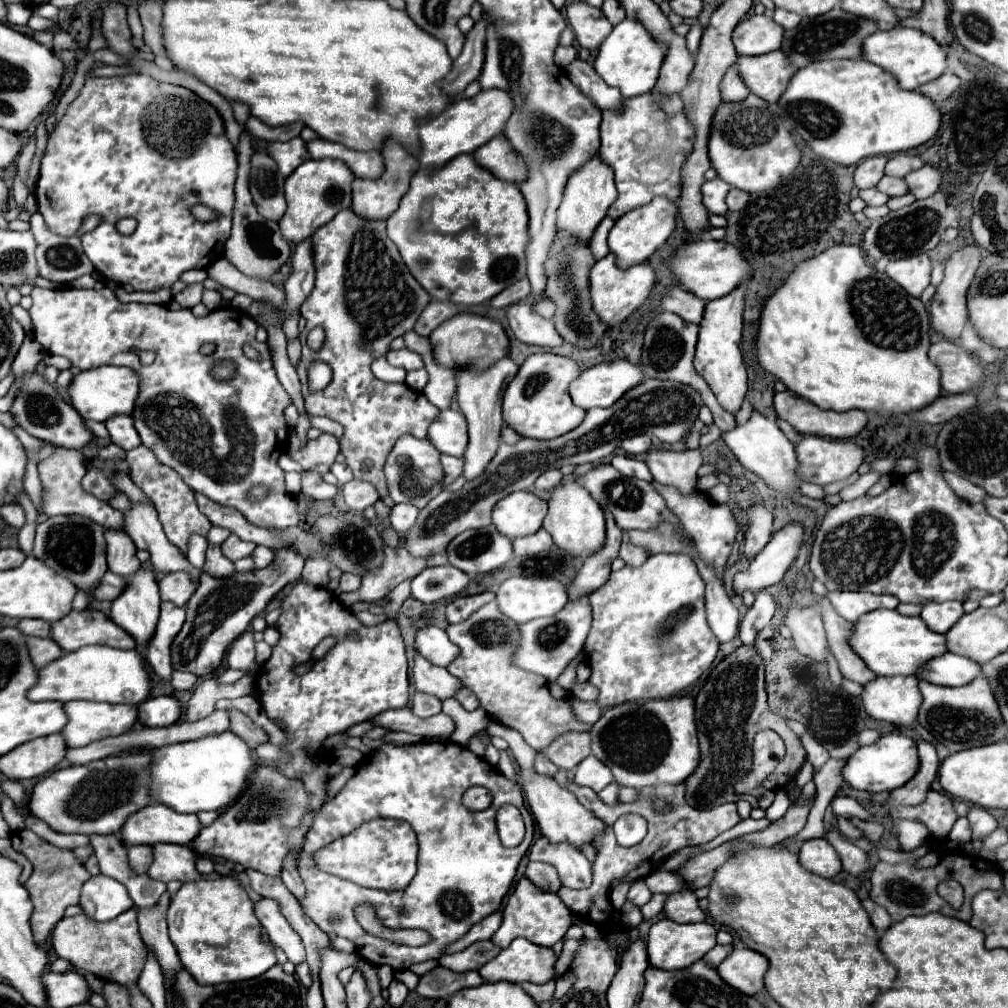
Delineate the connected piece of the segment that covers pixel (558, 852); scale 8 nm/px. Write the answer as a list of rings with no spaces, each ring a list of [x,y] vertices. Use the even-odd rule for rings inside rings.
[[[539,837],[529,849],[529,861],[543,861],[555,865],[559,879],[569,889],[587,889],[593,879],[591,863],[583,851],[569,843],[551,845],[545,837]]]

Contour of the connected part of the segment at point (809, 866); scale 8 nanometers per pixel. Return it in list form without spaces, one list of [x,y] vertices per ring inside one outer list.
[[[827,839],[805,841],[799,851],[799,863],[807,871],[827,879],[835,877],[841,871],[841,859]]]

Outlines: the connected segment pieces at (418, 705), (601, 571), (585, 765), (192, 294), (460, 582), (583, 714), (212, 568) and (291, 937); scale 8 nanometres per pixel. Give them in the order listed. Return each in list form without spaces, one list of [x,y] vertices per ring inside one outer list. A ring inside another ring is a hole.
[[[415,693],[415,697],[413,697],[413,713],[417,717],[421,717],[421,719],[439,715],[441,713],[441,701],[435,699],[435,697],[431,697],[431,695]]]
[[[605,511],[605,521],[607,521],[607,535],[605,535],[605,543],[599,551],[595,551],[593,555],[589,555],[583,561],[583,567],[579,569],[577,577],[573,579],[573,583],[569,585],[569,599],[575,599],[579,595],[587,595],[595,589],[599,589],[611,573],[611,563],[617,557],[621,539],[623,539],[623,531],[619,531],[611,511]]]
[[[589,755],[587,759],[583,759],[577,769],[575,769],[575,779],[577,785],[585,785],[591,787],[593,791],[601,791],[603,787],[607,787],[613,781],[611,769],[603,763],[599,763],[599,759],[595,759],[593,755]]]
[[[201,283],[189,285],[185,291],[173,295],[173,301],[179,303],[181,307],[185,307],[185,309],[191,309],[191,307],[195,307],[201,301],[201,291],[203,291],[203,285]]]
[[[425,567],[411,581],[411,595],[421,603],[437,603],[463,593],[469,585],[469,575],[457,567]]]
[[[571,699],[571,703],[573,703],[575,713],[577,713],[577,717],[579,717],[581,721],[587,721],[587,723],[593,724],[599,720],[603,708],[600,707],[596,700],[585,702],[579,701],[579,699]]]
[[[209,545],[207,549],[207,559],[203,565],[203,573],[207,575],[215,575],[215,577],[227,577],[235,573],[235,565],[221,555],[221,549],[215,545]]]
[[[261,899],[255,903],[255,915],[259,917],[261,925],[267,929],[271,941],[281,947],[287,955],[287,959],[293,965],[305,963],[305,947],[301,937],[291,929],[287,919],[281,915],[277,901],[273,899]]]

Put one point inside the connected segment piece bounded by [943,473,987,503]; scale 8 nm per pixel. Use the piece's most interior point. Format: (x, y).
(965, 490)

